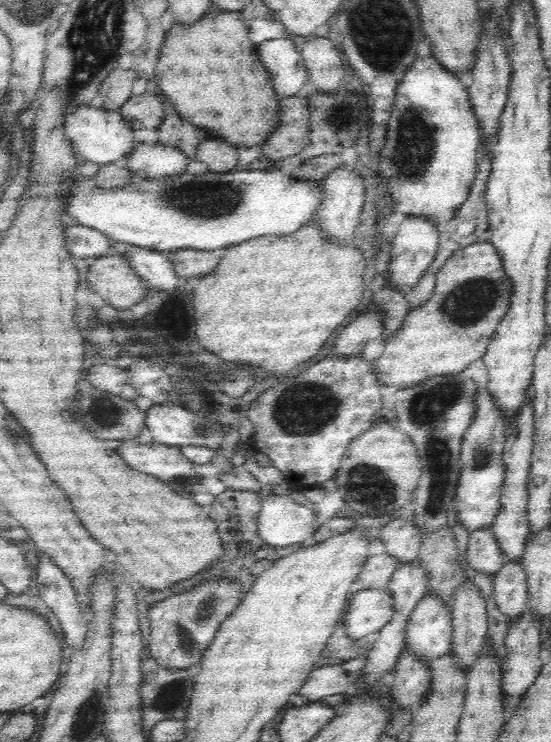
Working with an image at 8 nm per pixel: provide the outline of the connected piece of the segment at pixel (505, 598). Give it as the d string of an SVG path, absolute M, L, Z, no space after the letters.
M520 560L502 565L493 578L493 589L496 606L508 624L527 610L527 576Z

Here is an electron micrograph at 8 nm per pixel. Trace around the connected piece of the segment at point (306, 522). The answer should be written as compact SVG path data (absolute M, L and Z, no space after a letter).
M268 495L258 514L258 535L276 548L294 547L314 536L318 530L316 511L296 503L290 495Z

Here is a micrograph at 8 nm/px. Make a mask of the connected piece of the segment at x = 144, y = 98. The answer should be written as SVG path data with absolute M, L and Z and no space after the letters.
M144 92L132 95L128 102L120 108L120 114L126 124L134 131L140 129L156 129L164 118L161 96Z

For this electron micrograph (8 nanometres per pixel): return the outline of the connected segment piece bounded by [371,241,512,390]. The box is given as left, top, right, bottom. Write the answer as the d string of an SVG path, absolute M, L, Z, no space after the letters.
M474 242L466 246L466 248L461 248L457 250L454 256L450 256L448 263L440 270L440 273L436 277L436 286L434 286L434 292L430 296L430 300L416 308L416 310L409 310L406 320L404 320L404 326L396 332L396 335L391 335L390 339L386 339L386 346L381 353L381 355L374 361L371 362L371 370L374 375L376 375L376 380L379 384L386 386L394 386L396 390L401 388L411 387L413 384L418 384L423 380L426 380L431 376L438 376L443 374L456 374L457 372L462 372L472 364L478 358L483 358L490 342L494 339L496 335L496 330L498 330L498 324L500 320L506 316L508 308L510 306L510 296L512 296L512 281L508 279L506 272L504 271L504 266L500 258L499 252L496 251L496 247L492 243L488 242Z

